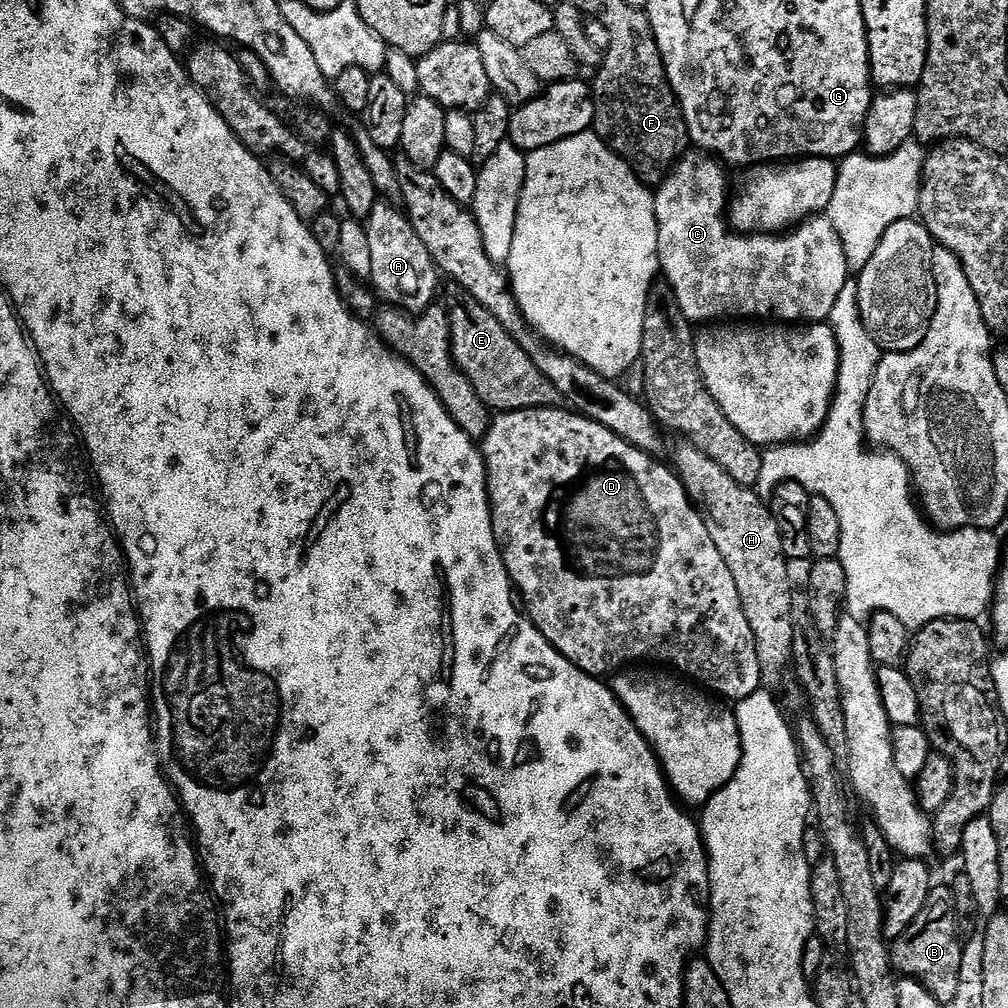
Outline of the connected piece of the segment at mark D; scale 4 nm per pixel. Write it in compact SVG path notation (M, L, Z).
M564 406L526 408L493 415L482 441L482 455L484 468L488 471L488 503L492 505L496 545L500 548L508 577L512 579L515 591L524 595L524 604L528 607L527 619L570 663L578 665L589 676L604 678L604 675L607 677L617 671L616 664L632 666L635 660L653 660L656 664L677 668L681 677L693 676L701 680L709 693L717 692L712 694L725 696L720 697L725 701L741 699L740 664L758 665L756 639L750 622L746 622L746 610L742 610L742 598L738 598L734 574L730 574L730 566L726 566L722 554L718 554L718 546L714 546L714 538L710 538L708 523L694 507L684 483L671 467L663 468L656 461L659 459L628 444L621 436L615 436L596 420L589 420L587 416Z

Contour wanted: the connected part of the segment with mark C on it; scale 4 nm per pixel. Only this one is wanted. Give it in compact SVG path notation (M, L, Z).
M692 150L676 161L674 167L665 176L663 183L654 192L656 198L656 217L658 218L660 272L663 279L667 280L668 285L674 290L674 294L678 298L678 306L682 306L682 314L689 322L697 322L696 320L704 320L700 322L728 322L733 318L739 318L744 322L827 321L834 310L834 302L838 302L838 294L842 294L842 290L850 282L850 273L844 247L834 230L832 221L827 218L809 218L799 226L793 227L783 234L737 234L730 227L729 221L726 219L726 213L730 207L730 191L728 192L728 176L723 170L725 171L713 157L699 150Z

